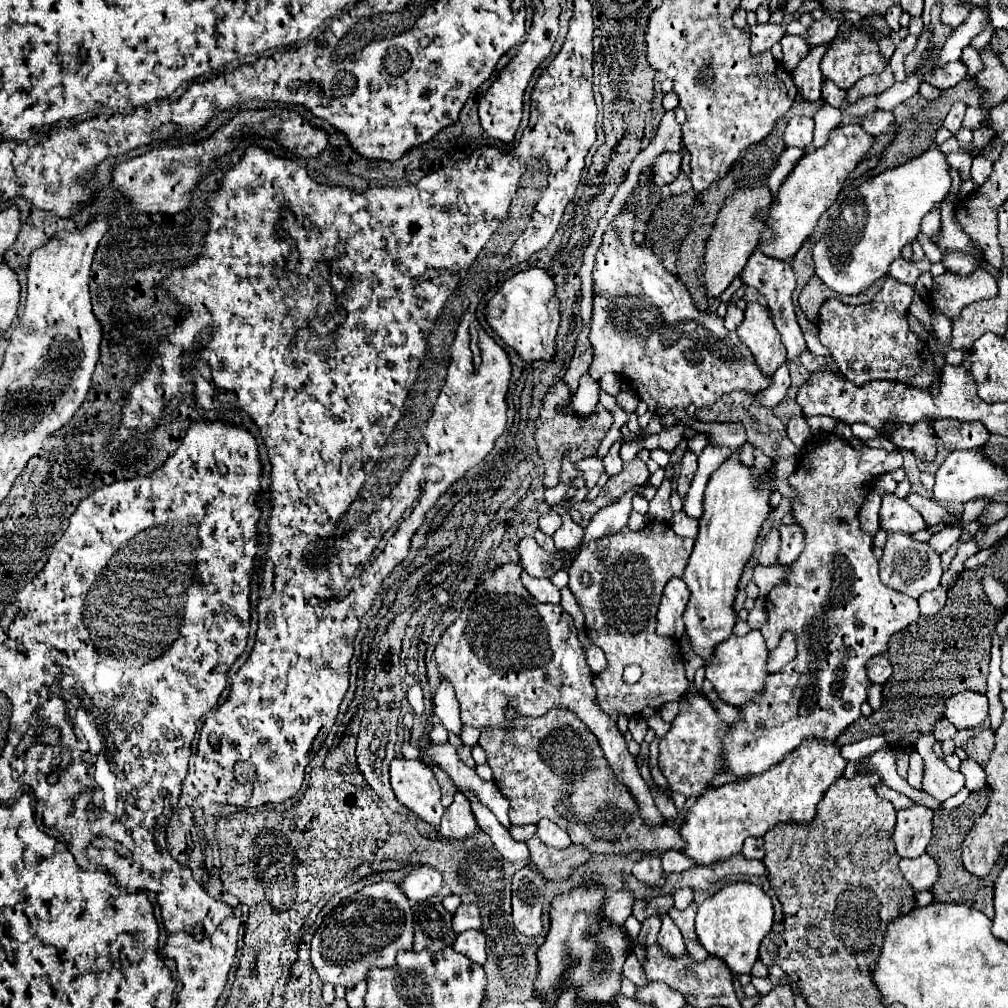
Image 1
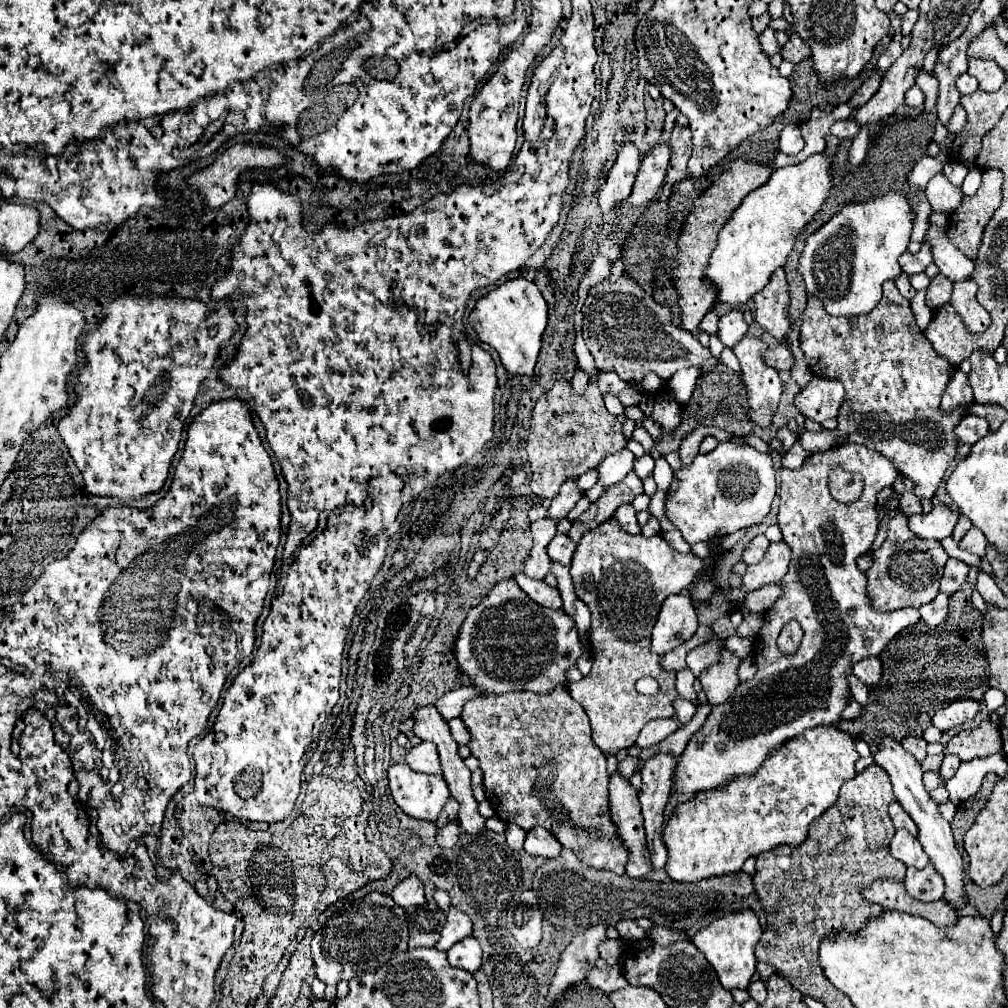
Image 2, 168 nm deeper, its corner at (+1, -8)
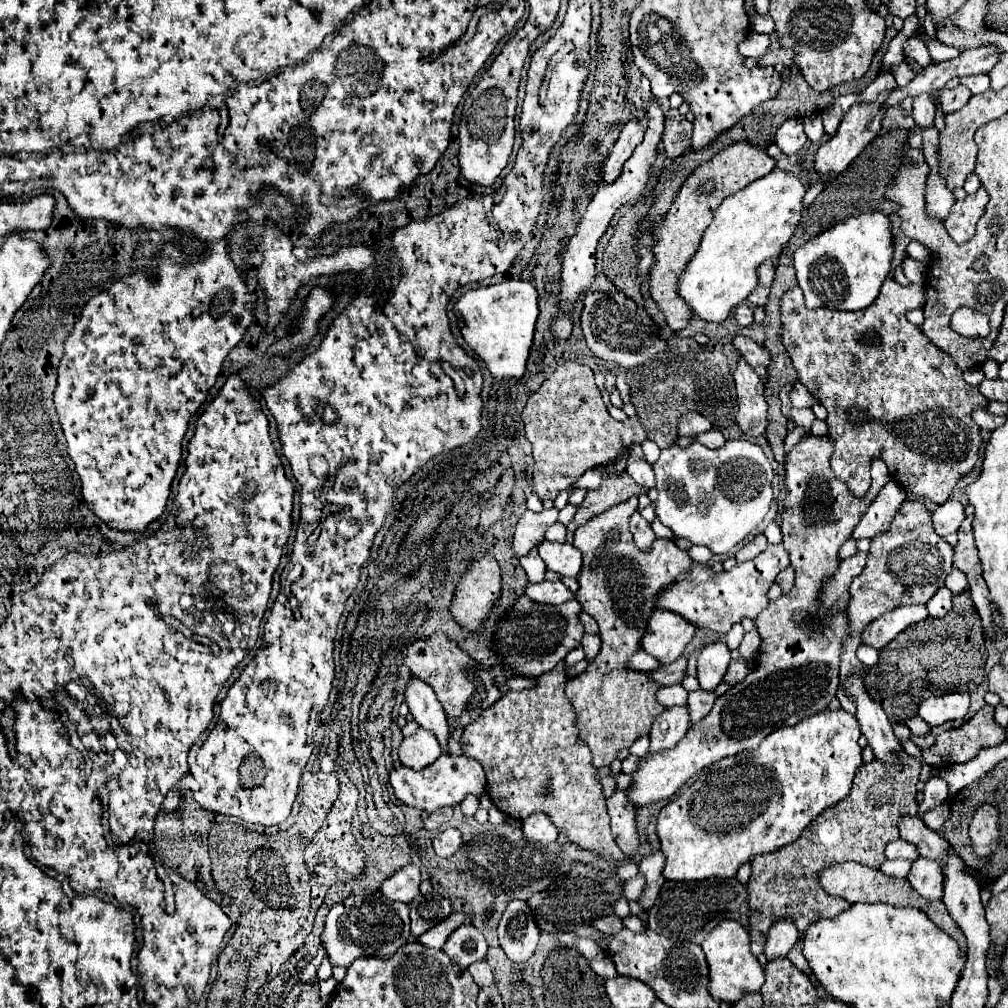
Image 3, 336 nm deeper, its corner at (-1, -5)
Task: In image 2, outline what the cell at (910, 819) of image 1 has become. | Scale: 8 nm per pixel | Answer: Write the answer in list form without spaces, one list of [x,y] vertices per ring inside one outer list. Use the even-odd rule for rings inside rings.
[[[896,830],[892,842],[890,842],[890,854],[904,862],[906,866],[914,866],[914,868],[924,868],[926,864],[930,864],[930,858],[926,856],[922,844],[918,842],[916,836],[912,836],[906,830]]]

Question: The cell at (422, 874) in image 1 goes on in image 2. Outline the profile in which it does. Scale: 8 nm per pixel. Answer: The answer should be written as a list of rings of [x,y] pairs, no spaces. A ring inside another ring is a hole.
[[[408,876],[406,880],[402,880],[392,890],[390,896],[402,908],[418,906],[418,904],[424,904],[426,902],[426,898],[424,898],[424,886],[422,886],[422,880],[418,880],[418,876]]]

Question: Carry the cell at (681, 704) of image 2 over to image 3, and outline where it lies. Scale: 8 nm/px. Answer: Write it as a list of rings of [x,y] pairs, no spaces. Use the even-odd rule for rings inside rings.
[[[682,685],[660,687],[656,691],[656,701],[658,703],[678,703],[678,705],[684,705],[686,699],[688,699],[688,691]]]

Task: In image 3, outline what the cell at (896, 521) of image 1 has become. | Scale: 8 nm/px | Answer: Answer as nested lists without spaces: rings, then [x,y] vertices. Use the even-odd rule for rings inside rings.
[[[948,499],[946,503],[942,503],[934,513],[932,513],[932,523],[938,535],[948,535],[948,533],[956,533],[956,529],[960,527],[960,523],[966,519],[964,515],[964,507],[960,501],[956,499]]]

